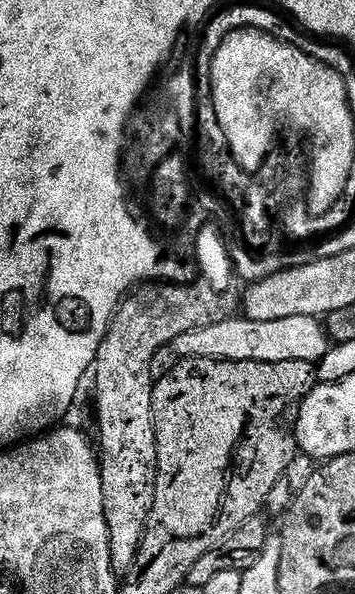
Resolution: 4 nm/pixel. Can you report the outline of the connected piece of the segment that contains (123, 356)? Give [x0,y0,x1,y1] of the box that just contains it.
[95,284,239,575]

